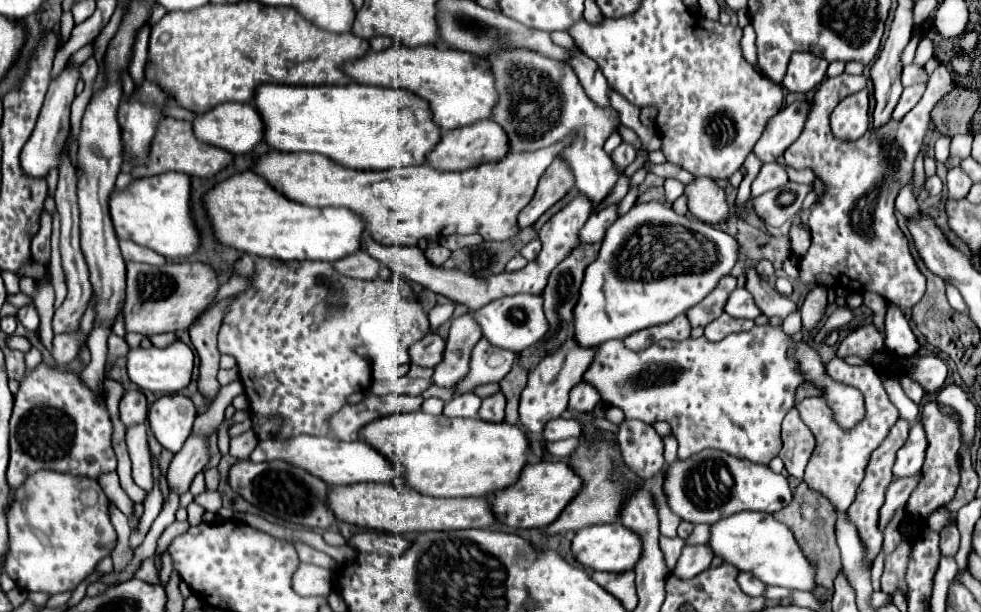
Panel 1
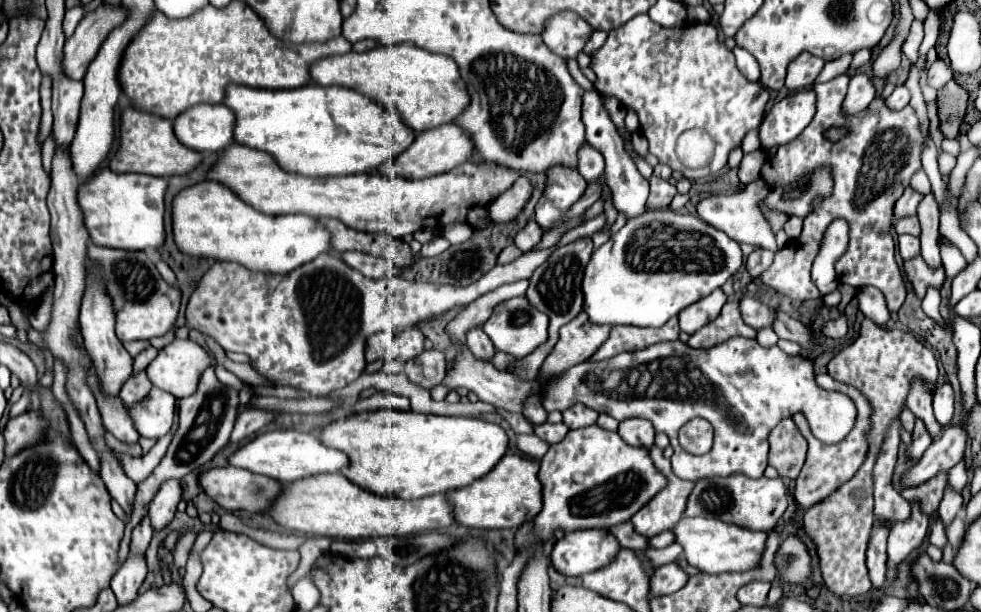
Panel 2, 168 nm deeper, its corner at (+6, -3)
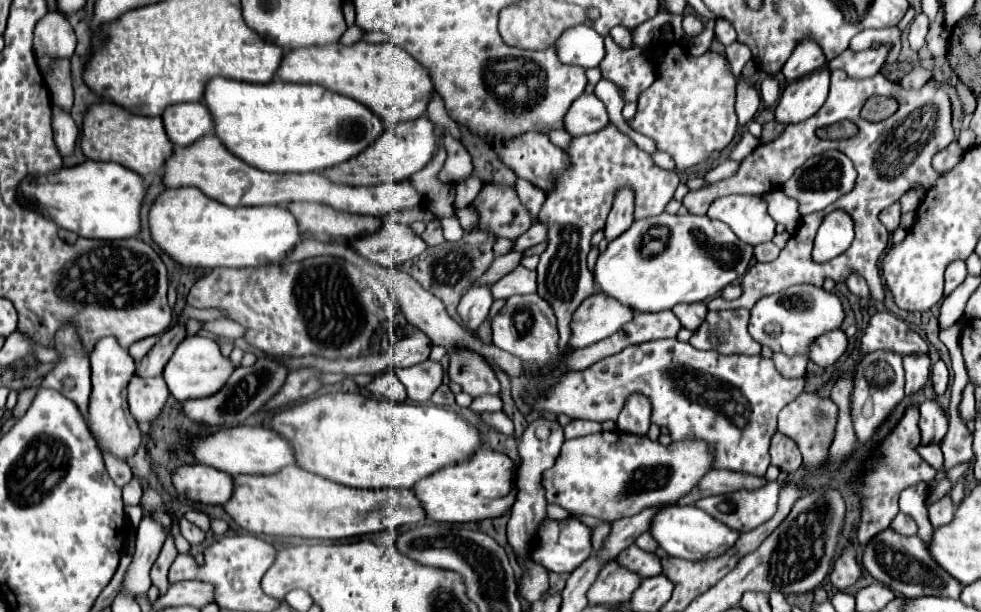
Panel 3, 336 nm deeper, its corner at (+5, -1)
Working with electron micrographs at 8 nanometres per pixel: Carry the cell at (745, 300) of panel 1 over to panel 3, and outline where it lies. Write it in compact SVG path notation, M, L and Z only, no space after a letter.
M794 285L776 295L762 297L750 309L748 331L760 345L768 345L772 351L782 351L786 355L806 355L812 339L838 329L842 321L844 309L836 293L828 293L812 285Z

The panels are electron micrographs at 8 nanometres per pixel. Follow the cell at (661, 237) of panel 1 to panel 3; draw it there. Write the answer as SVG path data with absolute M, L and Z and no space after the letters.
M660 213L654 217L638 219L628 231L608 243L608 247L598 255L594 265L594 283L596 289L630 307L636 313L658 313L672 309L678 303L696 303L716 297L726 285L740 279L752 259L752 247L740 241L732 229L720 221L714 221L706 215L670 215Z

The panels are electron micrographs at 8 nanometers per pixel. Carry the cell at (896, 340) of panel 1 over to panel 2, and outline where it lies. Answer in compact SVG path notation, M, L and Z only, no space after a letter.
M861 287L857 291L857 301L859 301L861 313L867 319L875 321L877 325L883 325L889 319L885 297L883 297L883 293L879 289L875 289L875 287Z

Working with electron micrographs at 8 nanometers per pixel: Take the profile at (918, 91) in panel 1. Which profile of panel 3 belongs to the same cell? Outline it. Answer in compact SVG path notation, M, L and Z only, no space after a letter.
M918 67L918 69L912 69L912 71L910 71L902 81L900 81L900 85L902 85L904 89L920 89L920 87L930 79L930 77L932 77L930 71Z

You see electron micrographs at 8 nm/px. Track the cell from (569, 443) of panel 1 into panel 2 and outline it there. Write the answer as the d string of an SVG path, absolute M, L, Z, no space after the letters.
M517 435L517 449L533 459L541 459L547 453L549 445L543 443L537 435Z

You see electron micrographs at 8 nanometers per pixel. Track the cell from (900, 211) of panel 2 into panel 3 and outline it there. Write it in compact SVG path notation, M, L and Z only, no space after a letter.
M900 201L892 203L890 207L886 207L882 213L880 213L880 221L886 225L888 231L894 231L898 225L900 225Z

